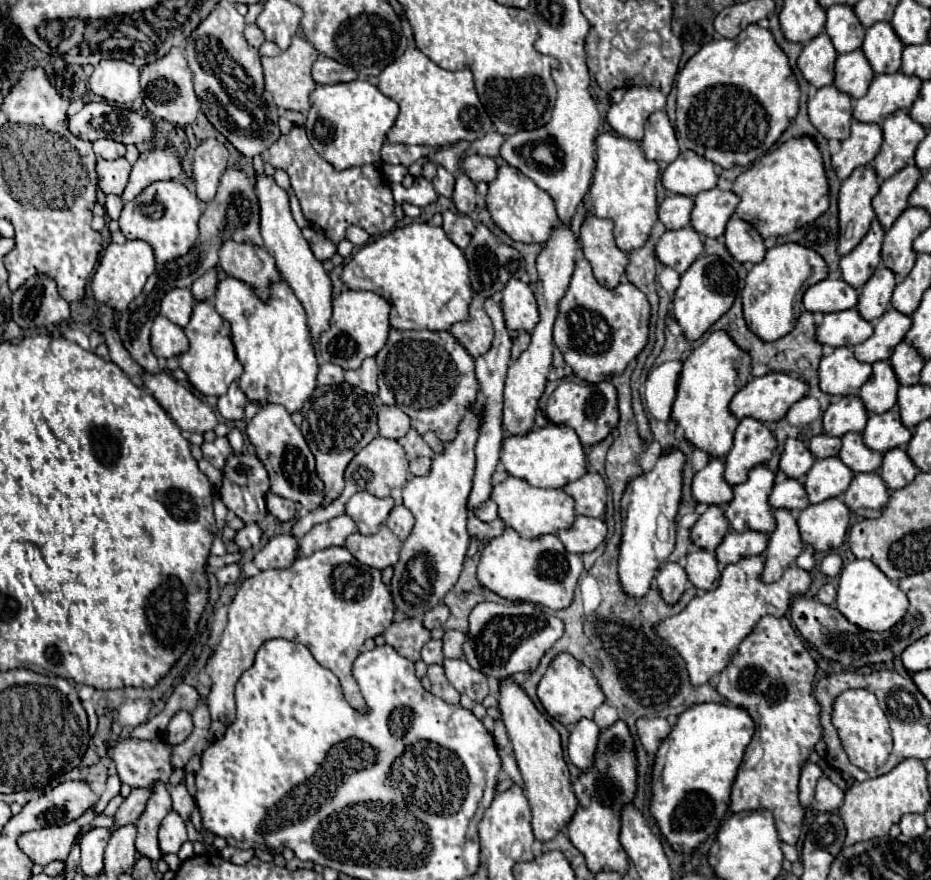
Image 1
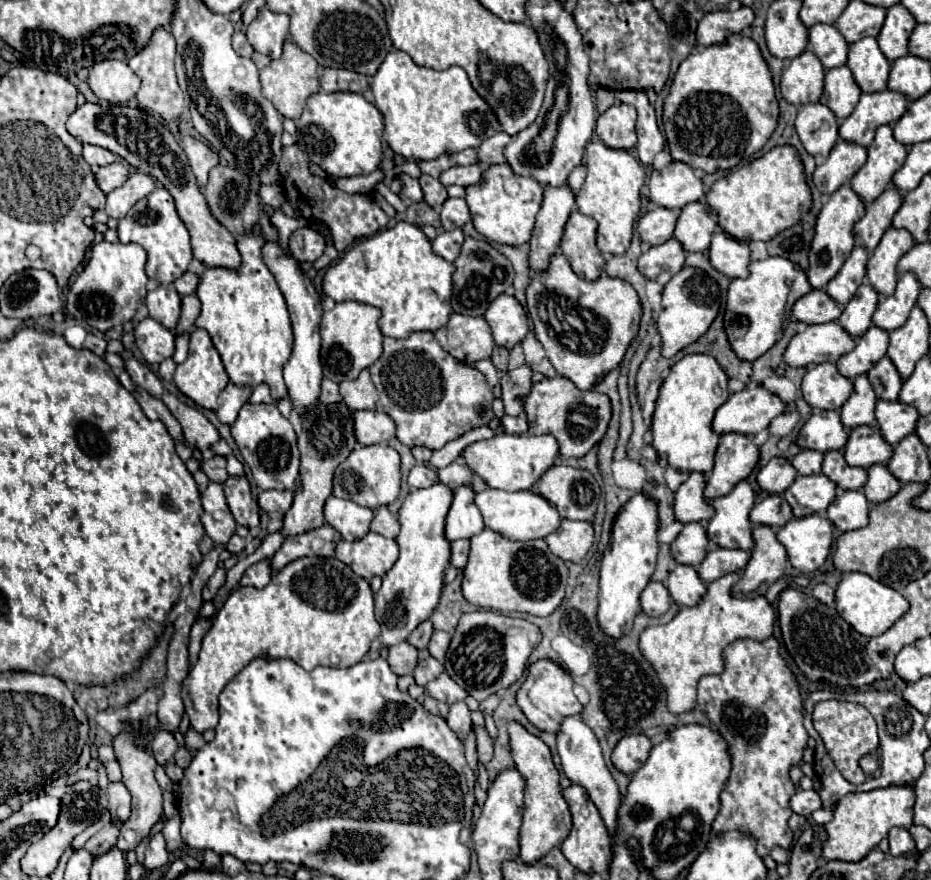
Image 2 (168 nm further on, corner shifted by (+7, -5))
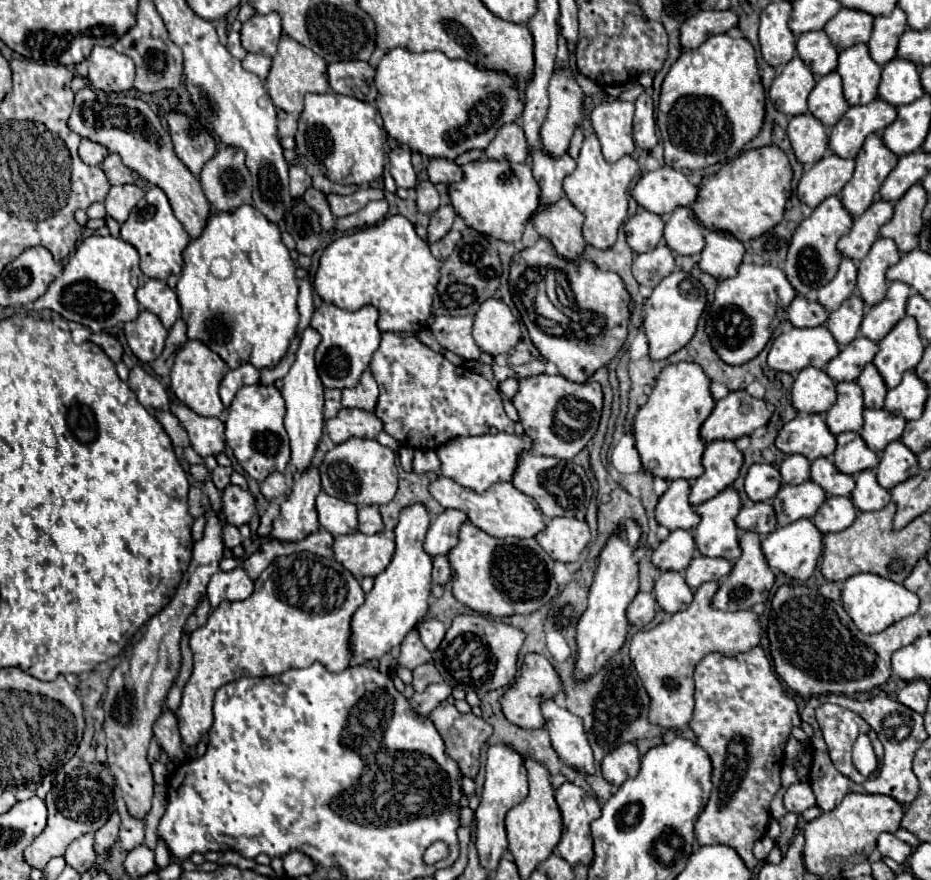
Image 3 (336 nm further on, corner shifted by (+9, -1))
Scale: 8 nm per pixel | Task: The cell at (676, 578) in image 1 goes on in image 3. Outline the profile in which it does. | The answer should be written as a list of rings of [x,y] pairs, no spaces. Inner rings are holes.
[[[639,592],[635,596],[635,600],[627,608],[627,618],[629,618],[631,624],[643,628],[643,626],[647,626],[653,620],[655,608],[657,608],[657,600],[653,600],[653,594]]]

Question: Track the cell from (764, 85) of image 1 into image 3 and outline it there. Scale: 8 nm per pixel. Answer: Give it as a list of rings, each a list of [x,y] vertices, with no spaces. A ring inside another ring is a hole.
[[[727,34],[709,36],[709,40],[705,40],[705,44],[701,44],[697,50],[683,52],[663,80],[657,126],[665,146],[665,162],[677,170],[701,170],[735,158],[741,148],[761,132],[763,120],[765,90],[757,70],[755,50],[747,38],[731,38]]]

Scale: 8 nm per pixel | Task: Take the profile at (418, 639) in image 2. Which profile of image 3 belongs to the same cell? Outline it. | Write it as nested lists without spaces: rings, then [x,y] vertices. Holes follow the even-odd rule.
[[[413,628],[413,630],[405,636],[405,640],[403,640],[403,644],[401,644],[399,664],[413,670],[415,666],[419,666],[419,664],[423,664],[423,662],[429,662],[429,660],[431,660],[431,652],[423,646],[421,638],[417,636],[417,628]]]

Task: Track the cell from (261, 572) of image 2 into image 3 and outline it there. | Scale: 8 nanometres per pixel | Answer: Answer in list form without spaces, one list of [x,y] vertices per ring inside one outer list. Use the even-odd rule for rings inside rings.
[[[235,568],[231,572],[217,572],[213,574],[207,596],[211,608],[217,608],[221,600],[245,600],[255,590],[255,582],[249,578],[245,568]]]

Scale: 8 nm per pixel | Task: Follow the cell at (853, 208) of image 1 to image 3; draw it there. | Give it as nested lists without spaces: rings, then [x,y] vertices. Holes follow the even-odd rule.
[[[829,196],[813,210],[813,214],[809,218],[805,218],[797,226],[791,246],[789,246],[787,262],[785,262],[785,274],[791,282],[791,286],[797,290],[797,294],[801,294],[805,298],[813,298],[815,294],[809,294],[809,292],[815,292],[817,288],[827,284],[837,274],[837,268],[843,260],[841,252],[837,250],[837,242],[843,234],[849,232],[851,224],[853,224],[853,216],[845,210],[841,198]]]

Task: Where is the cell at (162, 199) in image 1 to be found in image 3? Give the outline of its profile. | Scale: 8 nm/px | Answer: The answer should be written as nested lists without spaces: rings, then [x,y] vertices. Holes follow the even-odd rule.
[[[151,186],[145,194],[145,202],[147,204],[137,204],[137,208],[131,210],[127,222],[121,224],[121,238],[137,248],[141,258],[141,272],[147,278],[167,280],[171,274],[181,274],[181,252],[185,250],[185,244],[189,244],[189,236],[173,216],[171,204],[163,202],[161,190]]]

